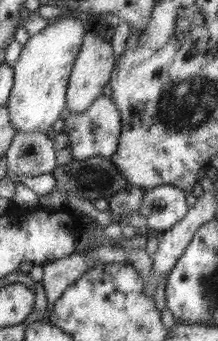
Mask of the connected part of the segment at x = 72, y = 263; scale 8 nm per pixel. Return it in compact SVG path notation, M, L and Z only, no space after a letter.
M78 252L53 263L45 263L42 265L43 276L40 283L45 287L46 296L50 296L51 302L55 302L69 285L97 263L99 262L88 254Z

